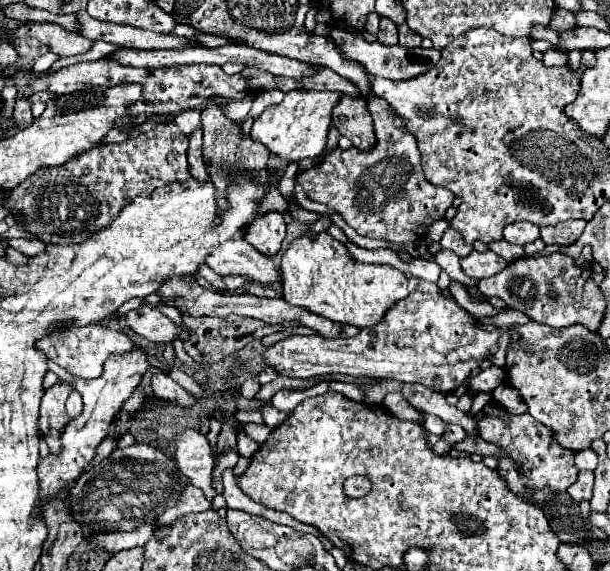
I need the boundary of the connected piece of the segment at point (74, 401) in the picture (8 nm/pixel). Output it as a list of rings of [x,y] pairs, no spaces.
[[[74,390],[72,394],[70,394],[70,398],[68,398],[68,404],[66,404],[66,412],[68,412],[68,416],[70,418],[76,418],[80,412],[82,412],[82,396]]]

